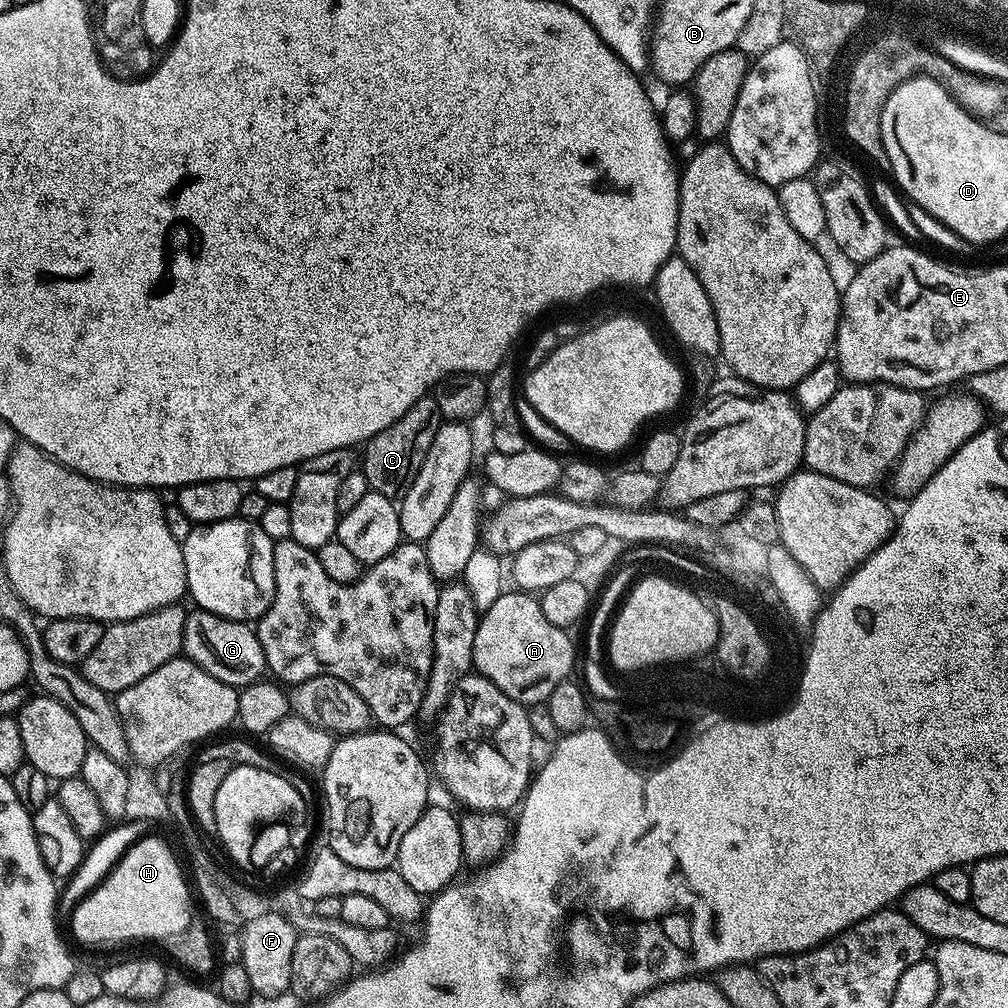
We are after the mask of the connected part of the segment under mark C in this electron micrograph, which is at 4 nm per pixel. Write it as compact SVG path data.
M431 395L424 396L398 422L386 426L368 443L363 445L364 464L362 471L368 479L368 486L371 491L382 494L389 498L399 497L414 482L422 462L426 458L426 450L430 450L430 442L434 442L434 434L440 429L442 417L438 406Z

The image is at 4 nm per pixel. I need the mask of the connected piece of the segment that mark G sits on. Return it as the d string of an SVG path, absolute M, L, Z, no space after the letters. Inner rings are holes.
M192 610L185 615L182 652L187 659L202 666L202 670L237 690L257 683L266 672L264 651L256 637L255 627L242 620L227 620L218 614Z

